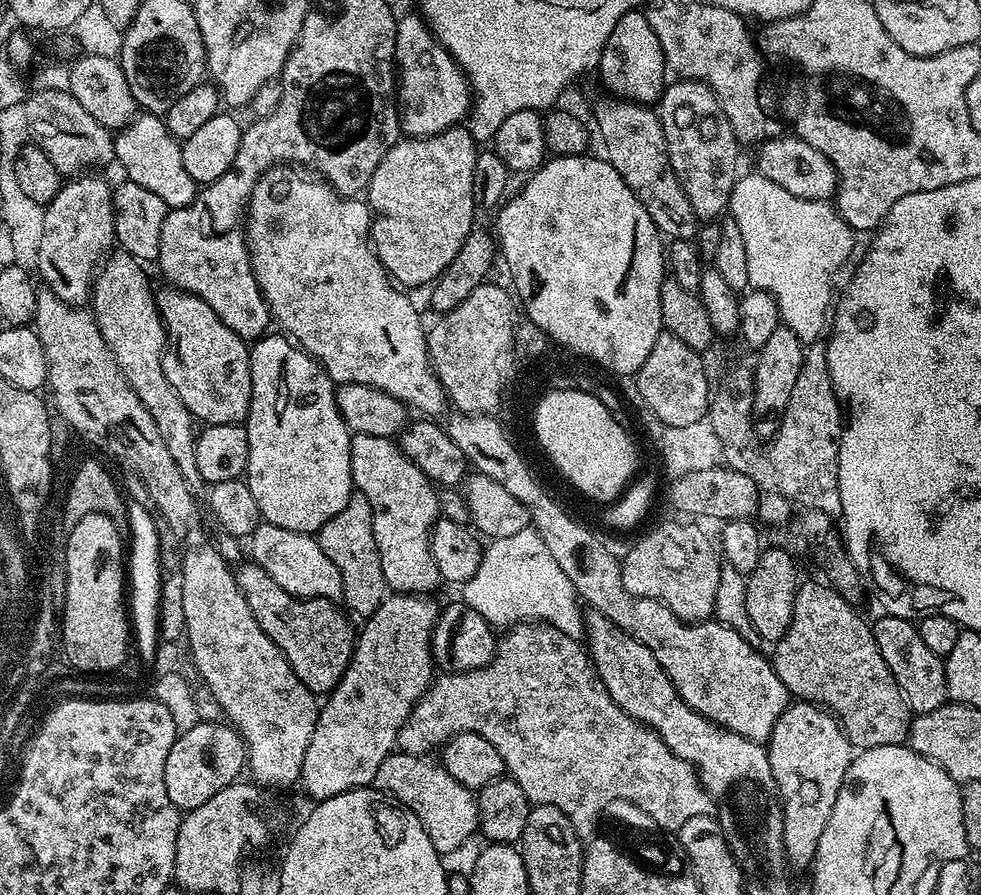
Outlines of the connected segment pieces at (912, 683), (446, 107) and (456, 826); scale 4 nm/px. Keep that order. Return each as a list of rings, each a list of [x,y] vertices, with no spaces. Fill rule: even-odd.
[[[880,614],[872,624],[872,633],[874,642],[878,642],[878,654],[882,654],[886,666],[890,666],[890,674],[894,674],[898,690],[902,690],[908,711],[921,716],[942,707],[948,700],[944,661],[922,643],[922,634],[918,634],[916,624],[906,618]]]
[[[401,15],[396,22],[396,67],[397,67],[397,108],[400,109],[401,133],[410,138],[434,136],[448,128],[464,122],[472,108],[471,85],[456,60],[436,41],[423,16]]]
[[[395,751],[378,766],[371,787],[401,807],[410,809],[422,823],[422,828],[426,830],[436,852],[447,856],[464,845],[479,829],[476,796],[473,791],[452,778],[441,765],[434,766],[428,762],[430,761],[423,757]]]

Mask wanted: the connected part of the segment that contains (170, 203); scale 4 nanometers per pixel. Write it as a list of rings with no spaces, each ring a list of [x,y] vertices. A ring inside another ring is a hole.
[[[141,111],[135,120],[119,129],[114,136],[114,160],[120,163],[123,175],[127,179],[138,182],[138,186],[151,190],[153,194],[158,194],[158,198],[162,198],[162,202],[166,202],[166,206],[171,210],[191,204],[196,197],[198,185],[194,178],[190,178],[190,174],[186,174],[186,166],[182,166],[181,141],[175,140],[171,130],[160,120],[163,119],[157,113]]]

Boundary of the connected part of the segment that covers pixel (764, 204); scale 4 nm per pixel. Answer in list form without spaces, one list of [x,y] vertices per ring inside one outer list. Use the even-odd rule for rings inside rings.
[[[749,172],[749,176],[741,175],[737,179],[728,199],[728,212],[734,222],[738,222],[738,230],[746,245],[746,270],[750,274],[748,283],[755,291],[772,296],[780,311],[783,327],[794,330],[794,334],[806,346],[817,343],[825,335],[830,309],[834,304],[832,283],[856,244],[854,229],[840,217],[829,201],[797,198],[759,172]]]

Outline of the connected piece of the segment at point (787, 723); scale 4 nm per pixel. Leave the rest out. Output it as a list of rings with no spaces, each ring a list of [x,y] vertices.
[[[792,702],[780,715],[778,722],[774,722],[772,737],[768,739],[766,747],[770,758],[770,770],[784,811],[784,859],[788,861],[789,869],[811,869],[816,858],[818,842],[822,838],[822,830],[826,830],[826,822],[834,810],[838,790],[842,790],[846,770],[852,764],[853,746],[840,729],[839,720],[831,712],[815,704]]]

